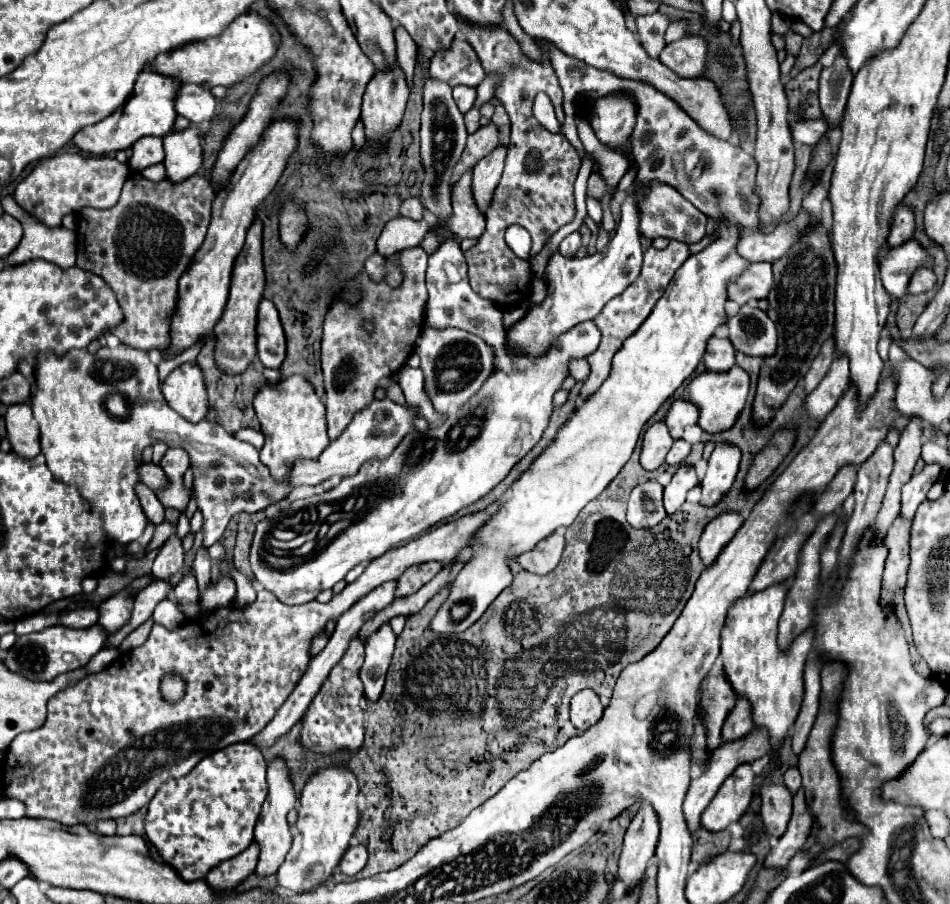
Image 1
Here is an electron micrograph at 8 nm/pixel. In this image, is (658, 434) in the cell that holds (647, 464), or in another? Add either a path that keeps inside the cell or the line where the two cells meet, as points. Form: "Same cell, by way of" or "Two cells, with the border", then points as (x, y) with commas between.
Same cell, by way of (653, 449)

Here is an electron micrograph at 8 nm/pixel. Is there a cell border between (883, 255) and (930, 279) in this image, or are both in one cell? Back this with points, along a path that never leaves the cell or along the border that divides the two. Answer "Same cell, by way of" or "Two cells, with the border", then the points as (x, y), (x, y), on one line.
Two cells, with the border (907, 293), (908, 282), (909, 279), (912, 277), (912, 274), (921, 265), (931, 268)

